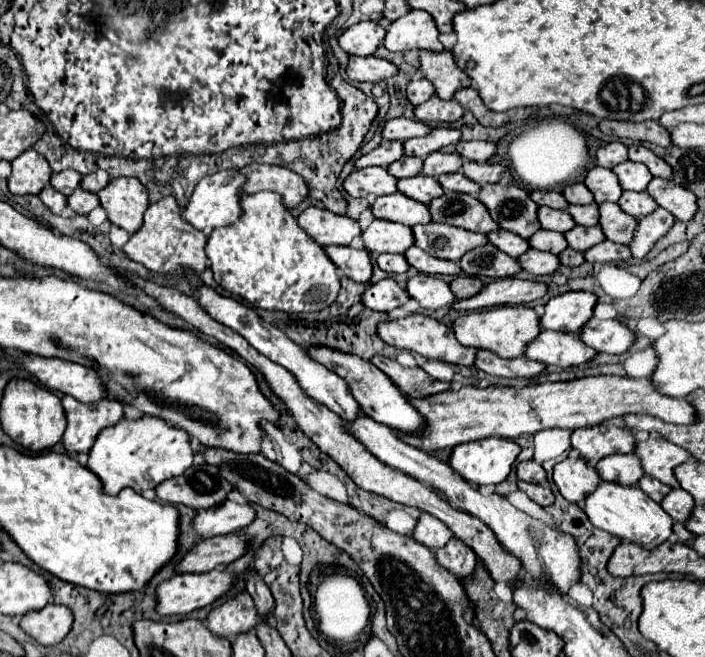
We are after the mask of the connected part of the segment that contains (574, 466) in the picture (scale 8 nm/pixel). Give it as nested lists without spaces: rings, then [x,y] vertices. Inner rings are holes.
[[[568,457],[554,467],[554,483],[566,501],[572,501],[582,507],[584,497],[596,489],[600,475],[594,465],[582,457]]]

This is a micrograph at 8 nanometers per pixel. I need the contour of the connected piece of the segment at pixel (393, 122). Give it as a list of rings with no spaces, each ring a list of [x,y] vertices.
[[[406,117],[390,119],[382,127],[382,139],[388,139],[388,141],[406,141],[412,137],[424,137],[428,133],[430,133],[430,127],[426,123],[412,121]]]

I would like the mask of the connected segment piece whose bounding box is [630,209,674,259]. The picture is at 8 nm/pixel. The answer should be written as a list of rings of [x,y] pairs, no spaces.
[[[656,209],[650,215],[640,217],[634,239],[630,243],[632,257],[642,259],[654,247],[654,243],[668,233],[672,225],[674,225],[674,217],[666,209]]]

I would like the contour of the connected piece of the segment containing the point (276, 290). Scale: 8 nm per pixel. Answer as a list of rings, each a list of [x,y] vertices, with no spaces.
[[[256,193],[242,197],[242,215],[234,225],[214,229],[208,235],[206,257],[210,259],[210,269],[214,273],[214,281],[226,291],[246,299],[250,305],[268,309],[268,311],[286,311],[286,313],[310,313],[322,311],[332,305],[340,279],[336,275],[336,265],[326,257],[324,249],[316,245],[312,237],[308,237],[296,223],[296,217],[282,205],[282,197],[278,193]]]

